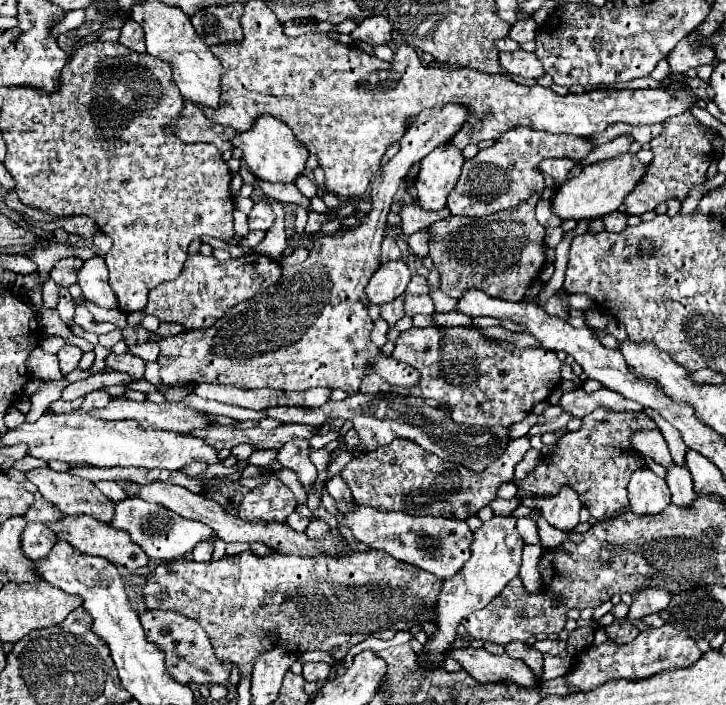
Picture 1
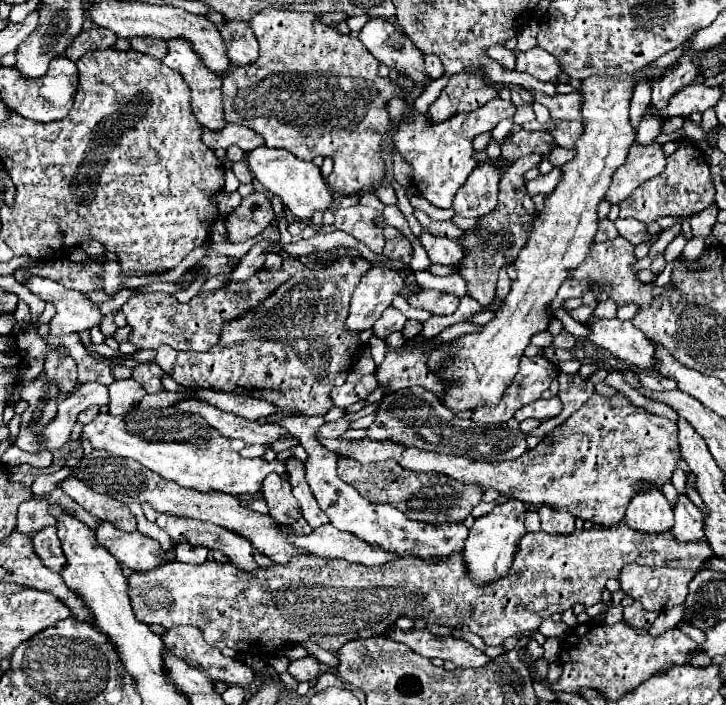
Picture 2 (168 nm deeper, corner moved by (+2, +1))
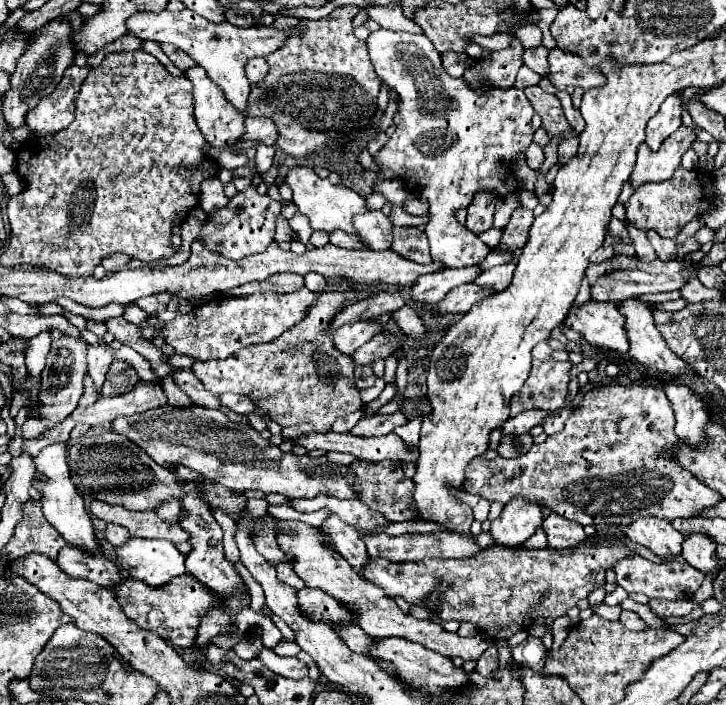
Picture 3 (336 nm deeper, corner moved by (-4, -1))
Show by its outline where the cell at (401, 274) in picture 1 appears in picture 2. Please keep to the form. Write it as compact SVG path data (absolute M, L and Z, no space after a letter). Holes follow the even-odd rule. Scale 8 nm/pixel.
M373 263L371 269L361 277L361 283L351 297L351 309L345 327L349 331L365 331L373 327L373 323L391 305L403 287L405 281L401 271L383 263Z

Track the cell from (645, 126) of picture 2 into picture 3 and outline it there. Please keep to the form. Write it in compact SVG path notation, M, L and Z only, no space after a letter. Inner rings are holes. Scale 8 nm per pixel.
M673 93L671 97L667 97L667 101L661 105L661 109L657 111L657 115L653 115L647 123L647 137L645 143L649 145L651 151L657 151L661 147L661 143L681 127L681 101L679 101L679 93Z

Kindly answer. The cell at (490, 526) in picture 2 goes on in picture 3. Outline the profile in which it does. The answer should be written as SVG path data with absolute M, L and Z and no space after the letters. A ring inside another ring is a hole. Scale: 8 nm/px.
M513 497L503 507L501 515L491 521L491 535L497 543L523 543L541 527L543 519L541 503L527 501L525 497Z

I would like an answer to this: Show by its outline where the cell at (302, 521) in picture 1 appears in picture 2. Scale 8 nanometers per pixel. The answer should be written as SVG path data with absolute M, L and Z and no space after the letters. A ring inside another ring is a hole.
M267 475L263 481L263 497L269 505L269 515L281 523L281 525L293 525L299 517L299 505L297 499L291 493L291 485L287 481L281 481L279 475Z

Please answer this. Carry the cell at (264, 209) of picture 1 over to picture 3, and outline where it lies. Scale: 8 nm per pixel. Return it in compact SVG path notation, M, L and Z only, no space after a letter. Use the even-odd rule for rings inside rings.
M255 185L245 187L235 197L229 199L229 205L215 209L211 217L205 217L197 241L207 245L207 249L217 251L227 259L243 259L253 253L263 253L275 235L275 221L281 213L281 203L273 201L269 195L261 195Z

